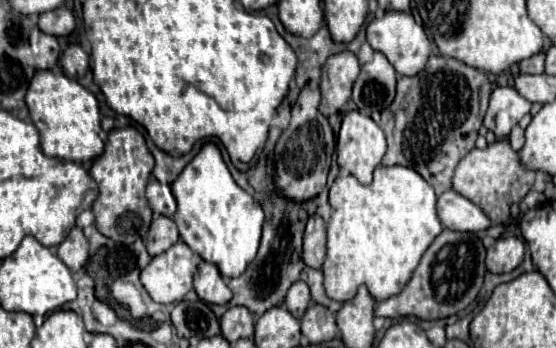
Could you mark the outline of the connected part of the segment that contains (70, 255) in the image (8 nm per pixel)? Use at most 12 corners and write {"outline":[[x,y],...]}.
{"outline":[[74,227],[56,255],[72,271],[88,261],[88,239]]}

